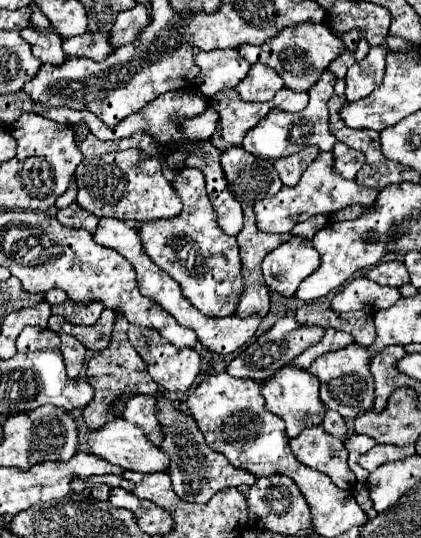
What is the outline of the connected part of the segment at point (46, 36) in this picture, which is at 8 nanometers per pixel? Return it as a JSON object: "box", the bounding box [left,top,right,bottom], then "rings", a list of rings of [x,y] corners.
{"box":[20,27,66,65],"rings":[[[30,27],[22,29],[20,37],[30,43],[34,57],[38,57],[42,63],[62,65],[62,61],[66,59],[66,53],[62,53],[62,37],[54,31],[40,31]]]}

